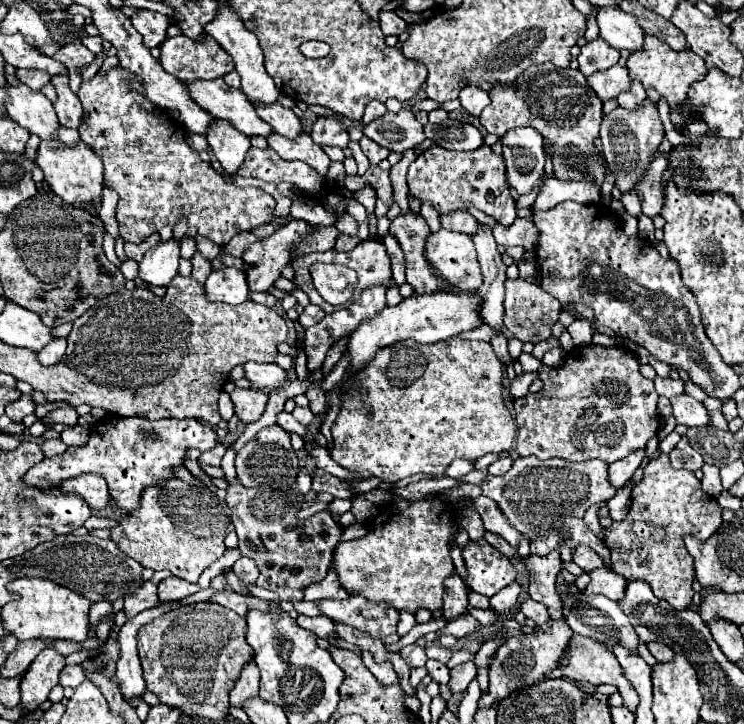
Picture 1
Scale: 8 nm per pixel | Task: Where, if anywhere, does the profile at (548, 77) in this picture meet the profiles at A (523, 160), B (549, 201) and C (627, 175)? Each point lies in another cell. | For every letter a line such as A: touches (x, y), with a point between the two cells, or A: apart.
A: touches (531, 127)
B: touches (578, 178)
C: touches (599, 126)

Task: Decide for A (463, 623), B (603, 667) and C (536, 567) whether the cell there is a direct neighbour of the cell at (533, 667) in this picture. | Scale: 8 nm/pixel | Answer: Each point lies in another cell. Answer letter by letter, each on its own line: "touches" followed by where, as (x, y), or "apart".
A: apart
B: touches (565, 648)
C: touches (556, 619)

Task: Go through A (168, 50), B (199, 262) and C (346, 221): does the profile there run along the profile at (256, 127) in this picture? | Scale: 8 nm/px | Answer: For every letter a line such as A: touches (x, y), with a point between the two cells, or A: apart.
A: touches (203, 79)
B: apart
C: apart

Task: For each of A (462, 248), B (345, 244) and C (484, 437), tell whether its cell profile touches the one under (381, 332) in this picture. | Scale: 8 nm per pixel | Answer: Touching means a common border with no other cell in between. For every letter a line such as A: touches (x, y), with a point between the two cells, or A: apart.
A: touches (464, 291)
B: apart
C: touches (398, 342)

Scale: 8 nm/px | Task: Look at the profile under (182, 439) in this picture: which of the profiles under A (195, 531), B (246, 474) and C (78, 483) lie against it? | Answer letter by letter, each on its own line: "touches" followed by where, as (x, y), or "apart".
A: touches (143, 490)
B: apart
C: touches (93, 473)

